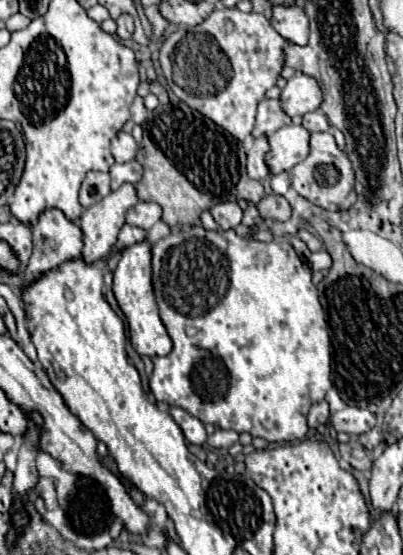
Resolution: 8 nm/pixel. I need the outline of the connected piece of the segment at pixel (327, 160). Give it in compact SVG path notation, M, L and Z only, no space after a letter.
M317 132L311 136L311 152L303 162L291 168L291 184L303 198L325 210L349 210L357 200L353 188L355 170L347 154L337 146L331 132Z

